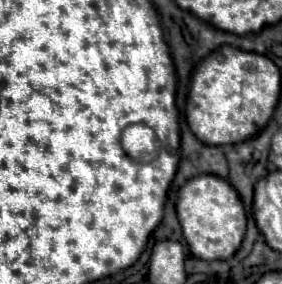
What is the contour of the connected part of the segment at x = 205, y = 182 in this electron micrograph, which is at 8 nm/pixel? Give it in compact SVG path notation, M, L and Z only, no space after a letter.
M197 175L179 189L177 217L193 257L203 261L231 259L245 237L245 211L233 185L217 175Z

